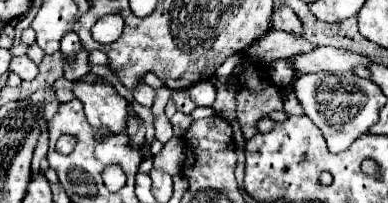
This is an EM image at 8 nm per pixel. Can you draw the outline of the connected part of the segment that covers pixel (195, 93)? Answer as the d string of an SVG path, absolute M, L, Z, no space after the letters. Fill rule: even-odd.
M208 80L196 82L194 86L188 88L188 92L190 92L190 98L192 98L198 106L212 106L212 102L216 100L216 88L214 88Z

